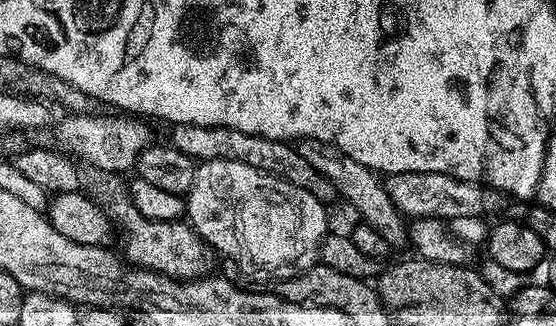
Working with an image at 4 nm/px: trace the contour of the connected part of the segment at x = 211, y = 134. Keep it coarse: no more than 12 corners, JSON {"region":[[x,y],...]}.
{"region":[[225,126],[171,127],[187,158],[238,160],[331,204],[338,195],[291,141]]}

